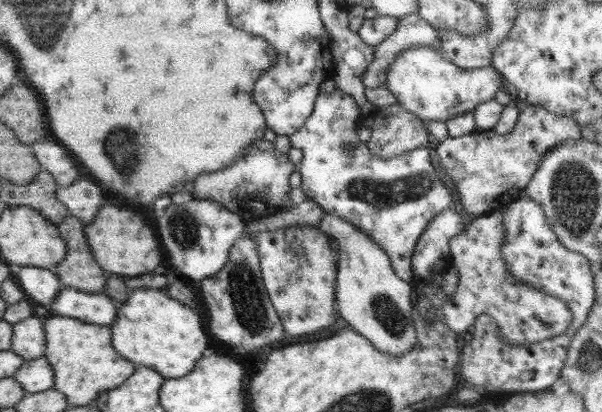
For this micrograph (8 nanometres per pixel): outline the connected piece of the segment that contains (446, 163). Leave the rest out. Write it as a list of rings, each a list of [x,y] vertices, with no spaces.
[[[527,105],[521,111],[515,124],[514,130],[510,134],[501,135],[493,130],[475,129],[470,134],[461,135],[461,137],[446,137],[443,141],[435,145],[435,153],[439,159],[439,167],[445,169],[457,199],[461,200],[461,205],[465,213],[469,215],[482,216],[486,212],[494,211],[496,208],[504,208],[514,199],[518,198],[521,191],[525,190],[528,183],[532,180],[533,174],[537,171],[541,160],[545,154],[555,147],[560,141],[572,139],[577,141],[582,138],[581,127],[568,115],[557,115],[541,106]]]

